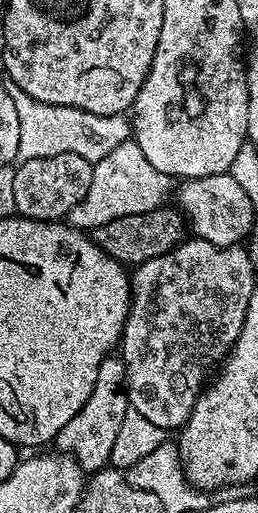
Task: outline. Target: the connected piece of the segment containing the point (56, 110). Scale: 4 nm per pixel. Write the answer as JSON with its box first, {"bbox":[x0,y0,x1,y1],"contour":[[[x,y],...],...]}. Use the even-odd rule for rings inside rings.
{"bbox":[28,97,131,164],"contour":[[[32,97],[28,99],[28,151],[44,151],[44,157],[74,153],[96,164],[131,135],[131,120],[125,114],[87,113],[73,106],[48,105]],[[92,151],[100,151],[100,155],[92,155]]]}

